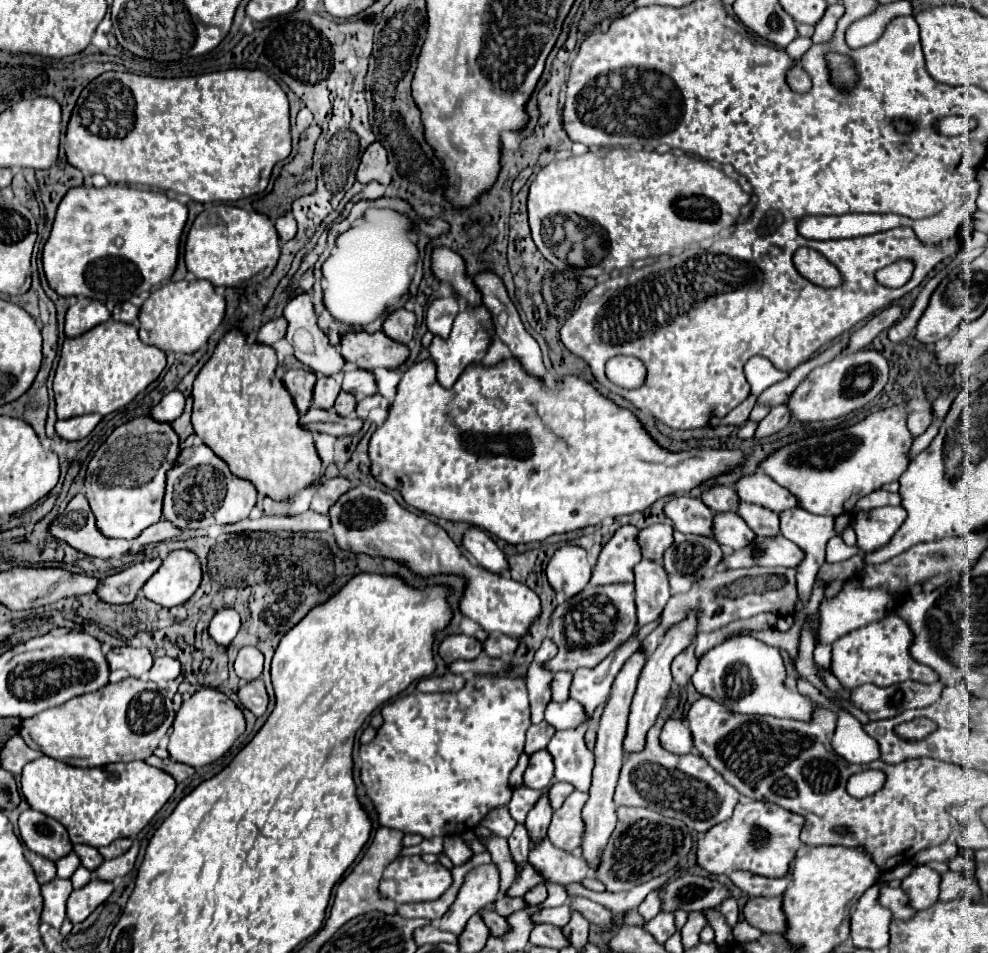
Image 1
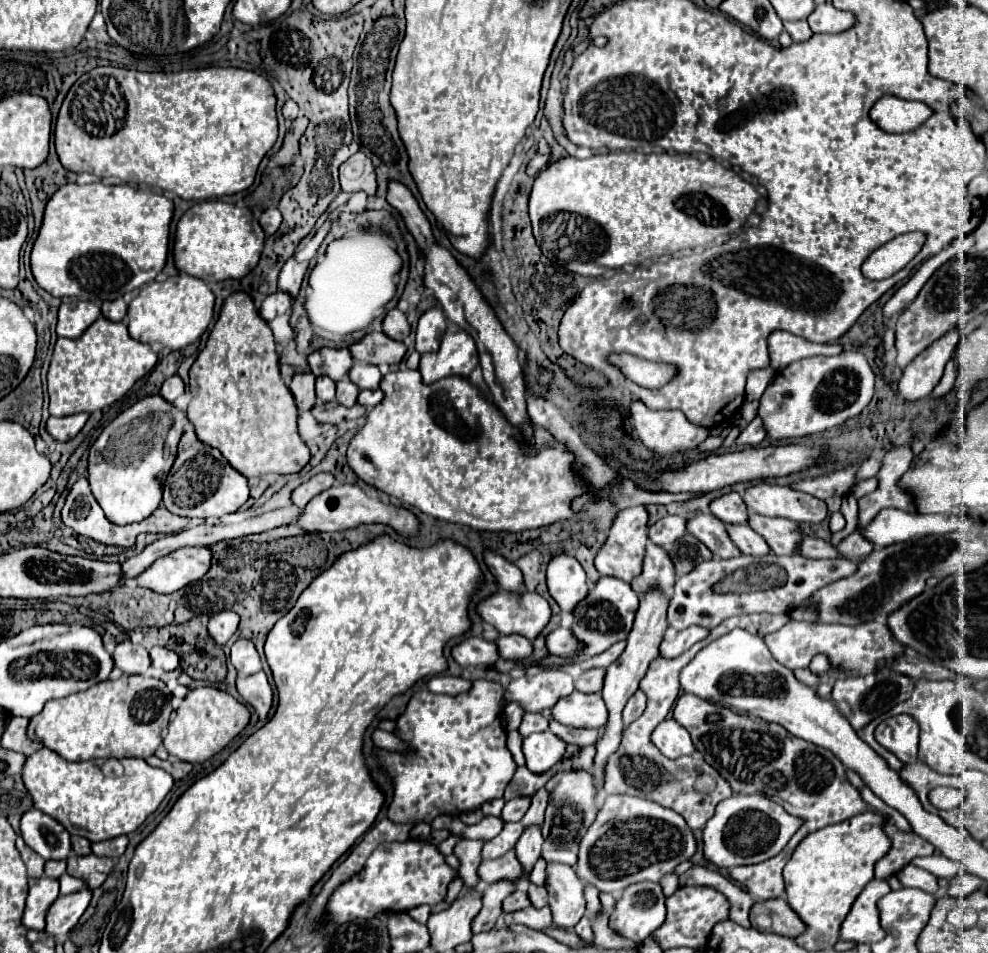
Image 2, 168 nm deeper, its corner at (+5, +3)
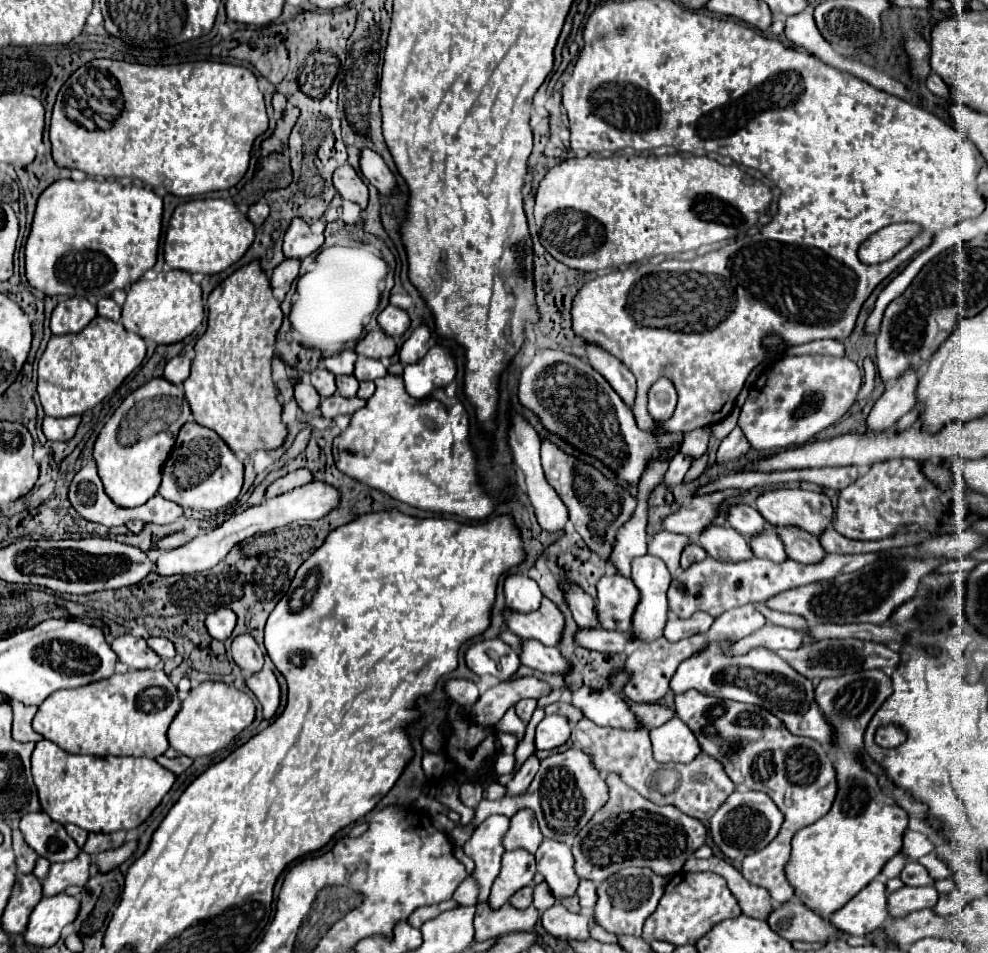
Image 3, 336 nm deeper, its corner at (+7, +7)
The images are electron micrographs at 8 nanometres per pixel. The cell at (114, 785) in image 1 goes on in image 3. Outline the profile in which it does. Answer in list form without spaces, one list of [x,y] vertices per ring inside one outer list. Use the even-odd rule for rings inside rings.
[[[43,739],[31,755],[31,773],[41,809],[57,823],[73,823],[93,833],[113,833],[139,827],[171,789],[175,775],[147,757],[91,757],[65,755],[55,743]]]

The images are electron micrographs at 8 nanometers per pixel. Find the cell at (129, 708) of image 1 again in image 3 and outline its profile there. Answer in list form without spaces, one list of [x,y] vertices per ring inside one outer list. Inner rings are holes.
[[[117,661],[115,672],[109,679],[49,695],[39,705],[33,729],[67,753],[75,755],[145,756],[155,759],[169,747],[167,727],[179,707],[181,701],[177,699],[177,689],[163,671],[133,671]]]

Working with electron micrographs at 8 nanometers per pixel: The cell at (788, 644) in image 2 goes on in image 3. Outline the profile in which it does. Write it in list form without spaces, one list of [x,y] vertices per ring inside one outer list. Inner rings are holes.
[[[765,625],[759,631],[751,633],[749,637],[737,641],[731,649],[731,653],[747,653],[749,647],[767,647],[773,651],[779,649],[799,649],[801,647],[801,631],[789,629],[789,627],[779,627],[779,625]]]

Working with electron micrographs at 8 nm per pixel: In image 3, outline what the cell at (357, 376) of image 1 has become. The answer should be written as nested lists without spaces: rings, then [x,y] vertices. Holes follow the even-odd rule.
[[[359,357],[355,363],[355,373],[357,381],[375,381],[377,377],[385,377],[387,369],[375,361],[375,359],[367,359],[367,357]]]

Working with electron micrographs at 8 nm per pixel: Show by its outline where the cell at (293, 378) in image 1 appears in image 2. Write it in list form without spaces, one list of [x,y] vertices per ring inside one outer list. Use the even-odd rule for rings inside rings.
[[[305,371],[305,373],[297,373],[291,381],[291,393],[295,397],[295,403],[297,403],[297,409],[303,413],[303,411],[311,411],[315,407],[315,375]]]

